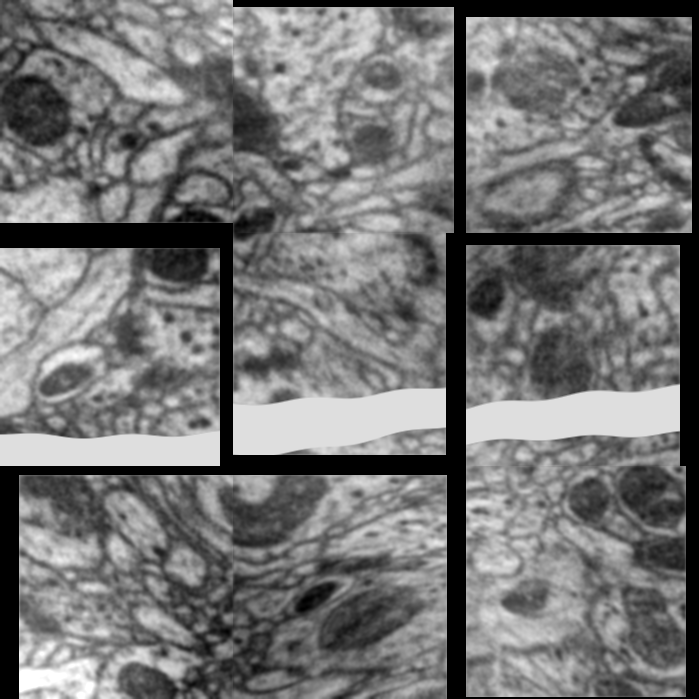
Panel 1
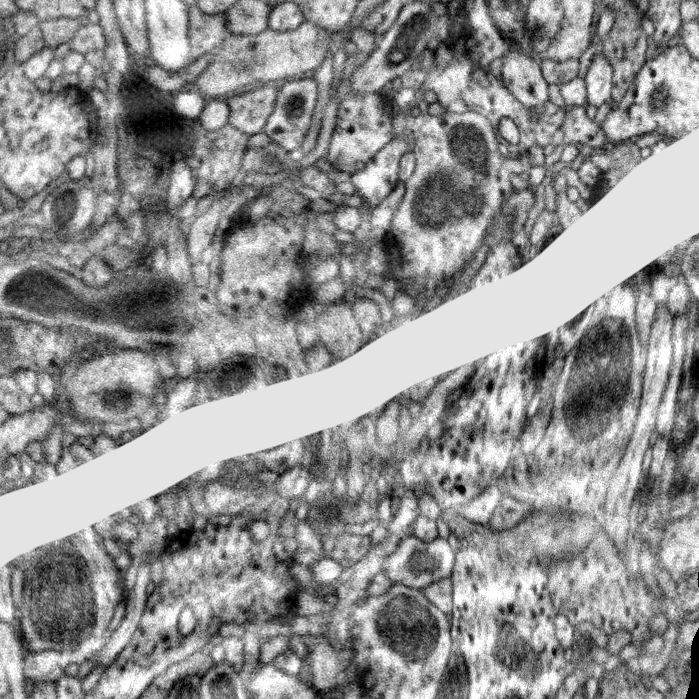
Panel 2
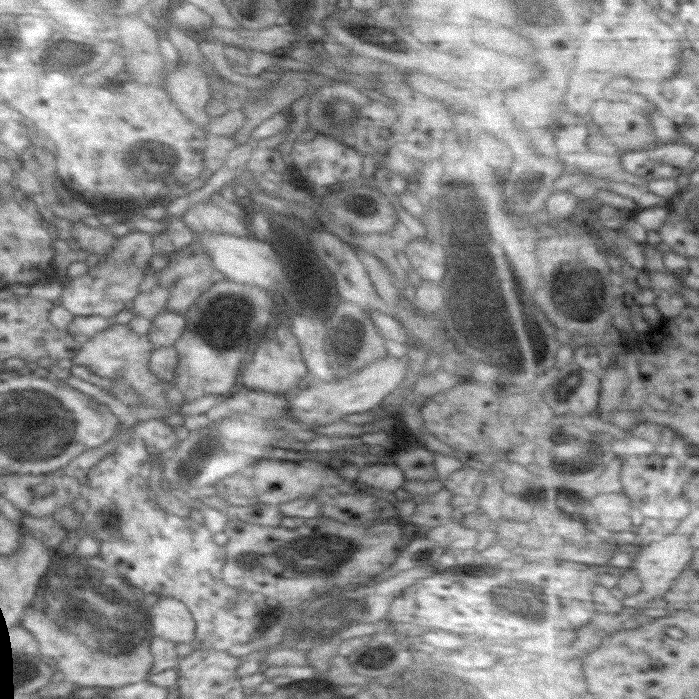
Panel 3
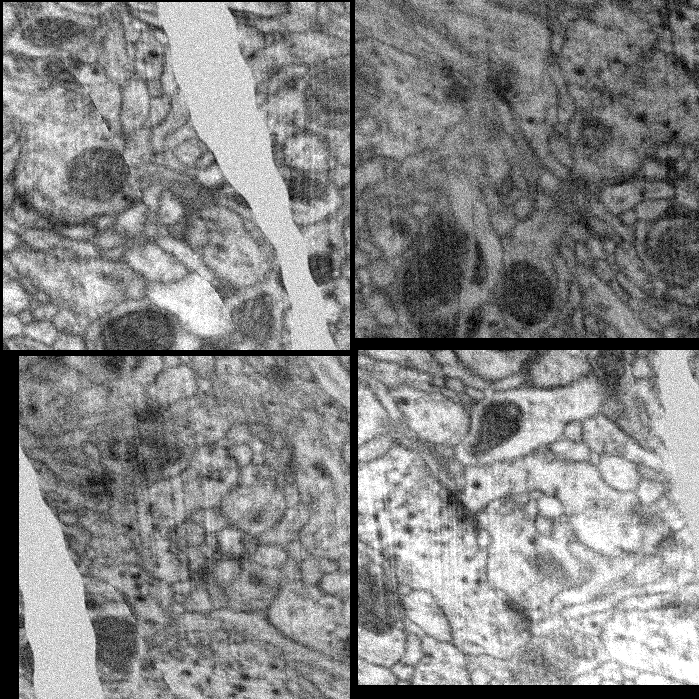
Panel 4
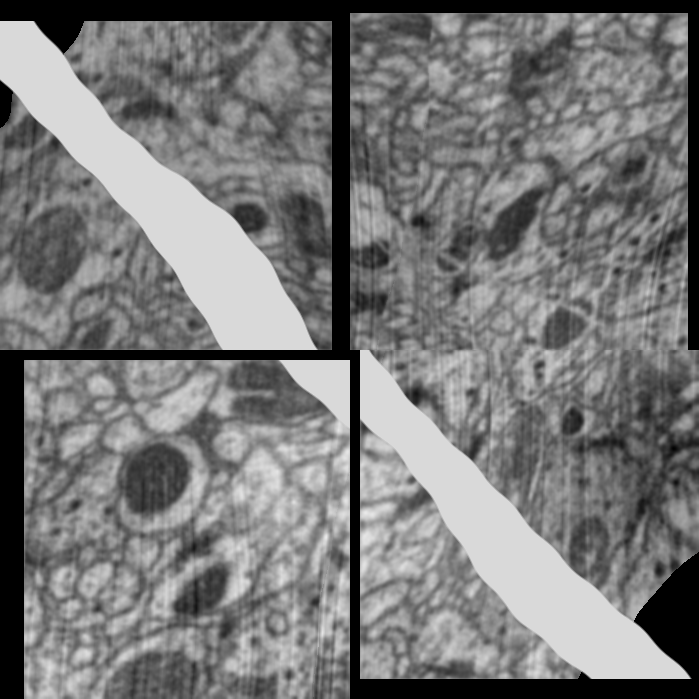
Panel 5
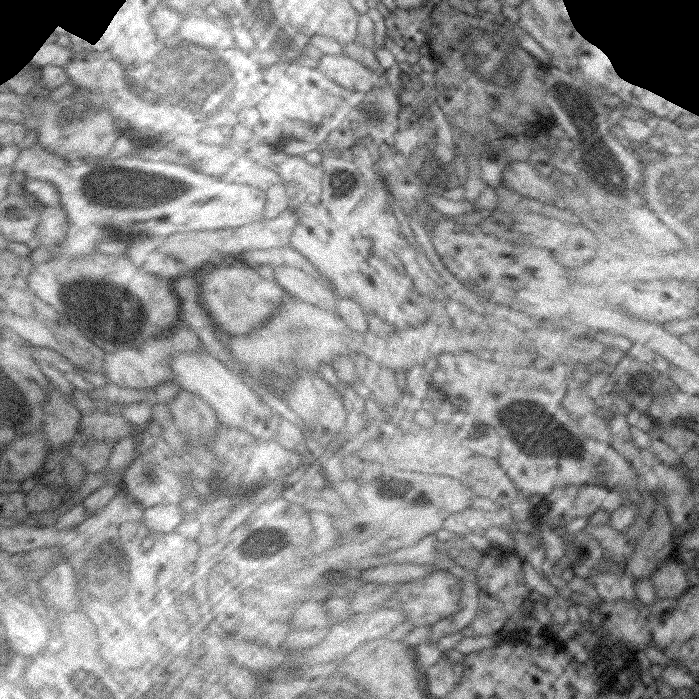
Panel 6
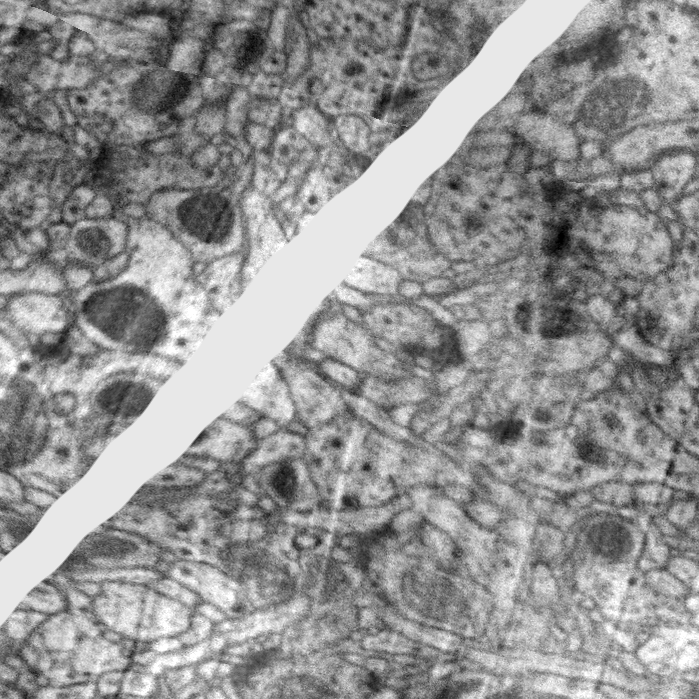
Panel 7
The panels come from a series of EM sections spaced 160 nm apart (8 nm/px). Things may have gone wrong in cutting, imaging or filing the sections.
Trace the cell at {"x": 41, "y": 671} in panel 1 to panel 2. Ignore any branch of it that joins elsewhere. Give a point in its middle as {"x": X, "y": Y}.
{"x": 693, "y": 34}

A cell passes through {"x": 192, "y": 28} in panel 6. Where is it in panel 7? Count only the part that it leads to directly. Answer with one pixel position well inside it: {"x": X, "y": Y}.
{"x": 1, "y": 486}

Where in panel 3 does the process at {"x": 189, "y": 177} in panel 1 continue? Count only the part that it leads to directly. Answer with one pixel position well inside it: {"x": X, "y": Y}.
{"x": 279, "y": 362}

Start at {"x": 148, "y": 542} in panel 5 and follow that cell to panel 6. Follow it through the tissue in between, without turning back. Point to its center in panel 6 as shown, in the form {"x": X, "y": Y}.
{"x": 51, "y": 229}

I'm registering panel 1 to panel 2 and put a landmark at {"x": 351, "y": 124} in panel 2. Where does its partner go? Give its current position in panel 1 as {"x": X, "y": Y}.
{"x": 188, "y": 324}

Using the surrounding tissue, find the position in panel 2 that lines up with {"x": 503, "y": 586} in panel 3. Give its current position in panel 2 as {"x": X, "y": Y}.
{"x": 461, "y": 428}

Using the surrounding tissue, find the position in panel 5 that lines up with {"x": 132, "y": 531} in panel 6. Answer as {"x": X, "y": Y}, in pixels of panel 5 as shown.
{"x": 72, "y": 296}

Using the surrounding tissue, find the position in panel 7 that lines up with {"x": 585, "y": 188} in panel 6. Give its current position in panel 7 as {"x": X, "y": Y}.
{"x": 445, "y": 669}

